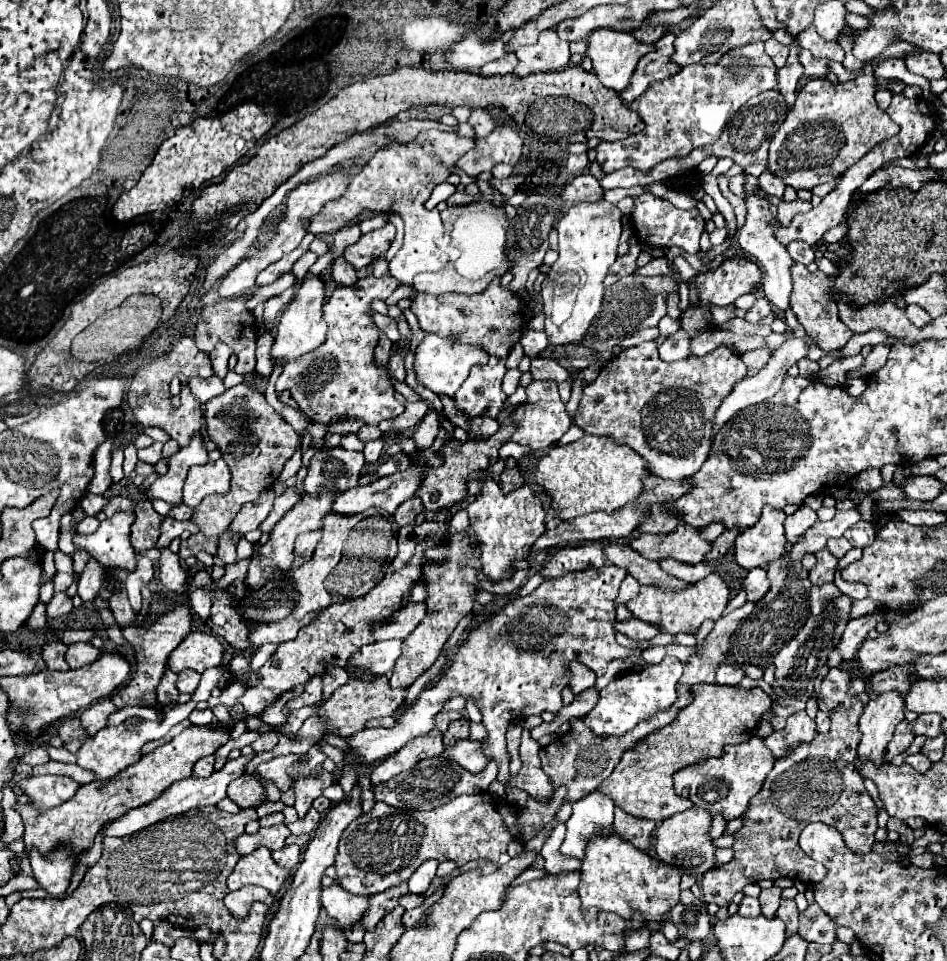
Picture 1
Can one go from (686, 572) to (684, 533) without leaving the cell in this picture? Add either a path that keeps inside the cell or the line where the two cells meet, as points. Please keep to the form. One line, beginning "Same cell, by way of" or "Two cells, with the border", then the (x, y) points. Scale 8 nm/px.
Two cells, with the border (657, 562), (664, 556), (675, 558), (675, 560), (678, 560), (679, 562), (688, 562), (691, 564), (698, 564), (699, 562), (705, 560)

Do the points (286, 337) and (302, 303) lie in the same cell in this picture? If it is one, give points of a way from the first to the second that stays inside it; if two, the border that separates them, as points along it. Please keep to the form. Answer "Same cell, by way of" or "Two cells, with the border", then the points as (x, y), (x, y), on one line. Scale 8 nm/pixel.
Same cell, by way of (296, 320)

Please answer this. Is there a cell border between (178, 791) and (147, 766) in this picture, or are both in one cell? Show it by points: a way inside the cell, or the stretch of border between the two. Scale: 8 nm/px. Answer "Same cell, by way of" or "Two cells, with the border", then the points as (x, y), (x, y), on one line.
Two cells, with the border (122, 816), (127, 813), (127, 810), (155, 800), (173, 782), (178, 782), (192, 775)

